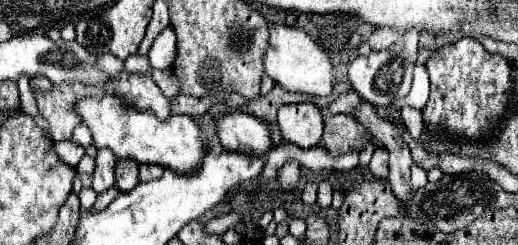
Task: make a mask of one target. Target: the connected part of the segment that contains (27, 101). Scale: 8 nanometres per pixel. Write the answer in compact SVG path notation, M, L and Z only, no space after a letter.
M22 74L22 78L18 80L18 88L20 88L21 111L24 114L28 114L29 116L32 116L36 124L38 124L38 126L42 128L42 131L44 132L46 138L52 141L52 138L50 138L50 130L48 130L48 124L39 115L34 94L32 94L32 88L30 88L30 84L28 84L28 82L30 82L30 78L26 78L24 74Z

